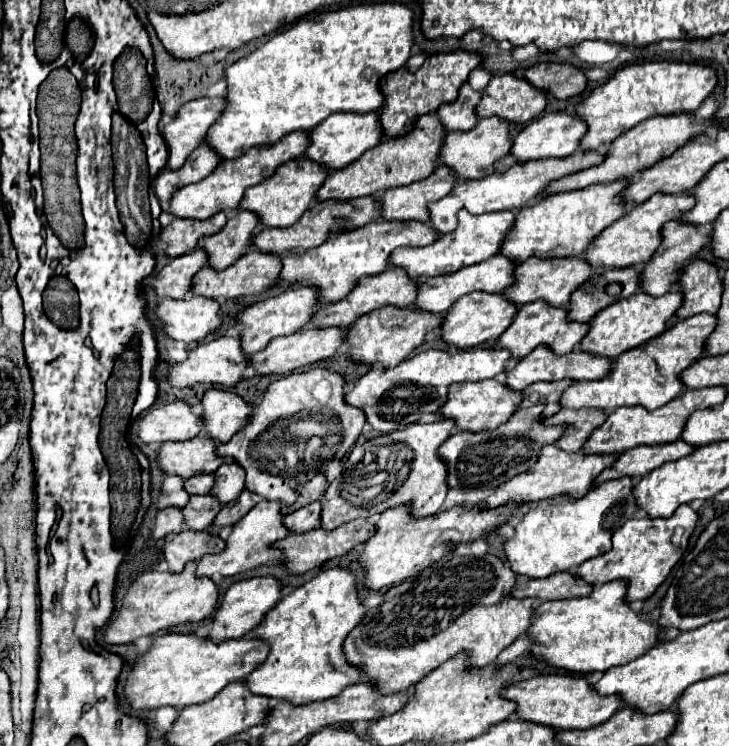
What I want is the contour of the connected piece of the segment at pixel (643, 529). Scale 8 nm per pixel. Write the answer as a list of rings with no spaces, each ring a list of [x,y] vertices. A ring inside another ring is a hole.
[[[679,506],[675,510],[675,514],[669,518],[633,518],[633,520],[627,520],[627,524],[623,524],[613,534],[613,548],[607,554],[581,564],[577,574],[579,574],[579,578],[587,580],[589,584],[605,584],[605,582],[623,578],[629,582],[627,600],[631,600],[631,602],[633,600],[645,600],[667,580],[667,576],[671,574],[675,564],[683,558],[697,520],[699,520],[699,514],[691,506]],[[677,526],[681,526],[685,532],[683,532],[681,544],[675,546],[671,542],[671,538],[673,538],[673,532]]]

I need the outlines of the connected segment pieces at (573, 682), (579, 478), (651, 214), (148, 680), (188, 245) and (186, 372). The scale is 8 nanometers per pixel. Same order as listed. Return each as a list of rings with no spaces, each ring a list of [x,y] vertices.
[[[547,674],[529,680],[517,680],[507,686],[503,696],[517,702],[517,716],[521,720],[547,724],[557,730],[597,726],[623,706],[619,704],[619,696],[599,696],[599,692],[591,692],[591,682],[579,674]]]
[[[547,444],[547,448],[541,450],[541,456],[533,468],[511,478],[507,484],[501,484],[493,496],[489,496],[487,500],[481,502],[481,506],[497,508],[511,498],[515,502],[539,502],[541,498],[555,498],[559,494],[571,494],[573,498],[585,496],[591,490],[595,476],[599,476],[599,472],[603,472],[603,468],[615,464],[615,458],[619,458],[619,454],[563,452],[563,450],[555,448],[555,444]]]
[[[685,192],[683,194],[653,194],[643,204],[635,206],[627,216],[619,218],[609,228],[605,228],[595,238],[595,242],[585,250],[585,258],[595,268],[625,268],[625,266],[645,264],[647,260],[651,260],[651,252],[659,248],[659,228],[663,228],[665,222],[683,216],[683,212],[691,208],[691,204],[695,204],[695,200],[691,200],[691,196],[687,196]]]
[[[183,632],[155,636],[153,648],[135,662],[135,668],[127,678],[125,696],[133,708],[185,708],[201,704],[211,700],[227,684],[249,676],[263,656],[267,656],[267,644],[255,638],[223,640],[223,644],[215,644],[213,640],[207,640],[207,636]]]
[[[219,212],[207,220],[173,218],[173,222],[161,230],[159,238],[167,242],[167,256],[183,256],[195,250],[201,238],[219,232],[225,222],[227,222],[225,212]]]
[[[221,336],[221,338],[213,338],[213,340],[197,346],[195,350],[191,350],[187,360],[177,362],[171,368],[169,380],[175,388],[193,386],[197,382],[215,384],[215,386],[235,386],[243,380],[243,372],[247,368],[249,368],[249,356],[241,348],[241,336]]]

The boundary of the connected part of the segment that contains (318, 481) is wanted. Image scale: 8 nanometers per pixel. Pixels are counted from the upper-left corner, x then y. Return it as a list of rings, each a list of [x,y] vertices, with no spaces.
[[[321,472],[321,474],[317,474],[311,482],[299,486],[299,508],[301,508],[301,506],[307,506],[307,504],[311,504],[311,502],[315,502],[315,500],[319,500],[325,490],[327,490],[327,478],[325,478],[325,474]]]

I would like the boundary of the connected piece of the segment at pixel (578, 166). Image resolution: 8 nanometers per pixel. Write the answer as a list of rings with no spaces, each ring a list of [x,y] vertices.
[[[575,152],[563,160],[529,160],[527,164],[513,164],[509,170],[501,174],[491,174],[479,180],[459,182],[449,196],[441,198],[439,202],[429,204],[431,212],[431,226],[443,234],[453,232],[457,228],[457,212],[461,208],[469,210],[471,214],[485,214],[485,212],[501,212],[501,210],[519,210],[539,200],[539,192],[551,184],[551,180],[561,180],[571,172],[581,172],[583,168],[591,168],[591,164],[599,164],[603,160],[603,152]]]

